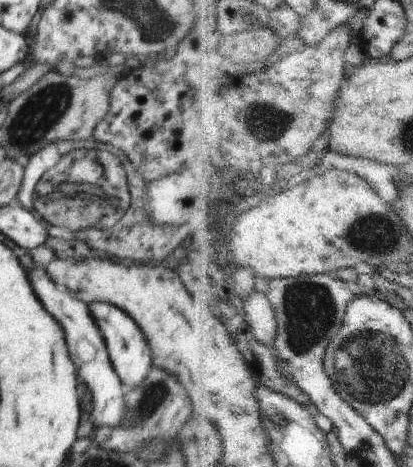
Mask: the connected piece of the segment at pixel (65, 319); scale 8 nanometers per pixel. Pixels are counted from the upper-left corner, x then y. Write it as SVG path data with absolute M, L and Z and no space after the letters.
M44 267L33 268L29 272L29 276L31 276L31 286L33 286L37 298L41 300L45 310L61 324L61 328L65 332L65 340L67 340L67 348L69 348L69 358L71 360L75 358L79 378L83 378L83 382L91 388L91 394L93 394L93 416L91 416L91 420L93 424L95 426L115 426L119 424L124 413L123 396L125 394L123 394L119 376L111 368L103 336L101 336L97 324L93 322L87 306L81 300L77 300L69 290L53 284L49 280L49 275Z

